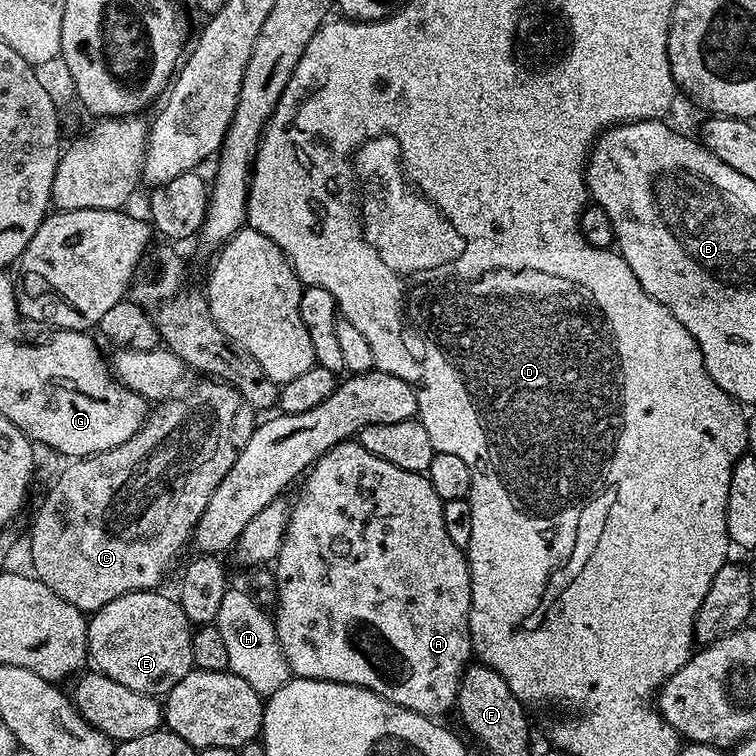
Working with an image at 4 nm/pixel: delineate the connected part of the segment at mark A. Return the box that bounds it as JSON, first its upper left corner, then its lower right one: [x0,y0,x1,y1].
[274,439,474,718]

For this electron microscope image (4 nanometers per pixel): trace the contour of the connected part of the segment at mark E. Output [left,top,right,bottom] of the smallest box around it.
[88,590,193,698]

